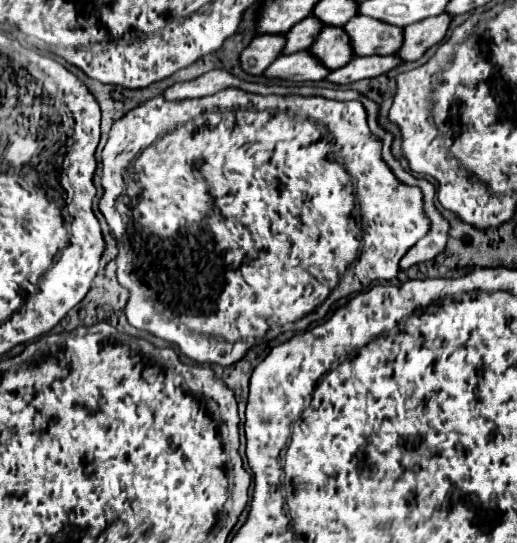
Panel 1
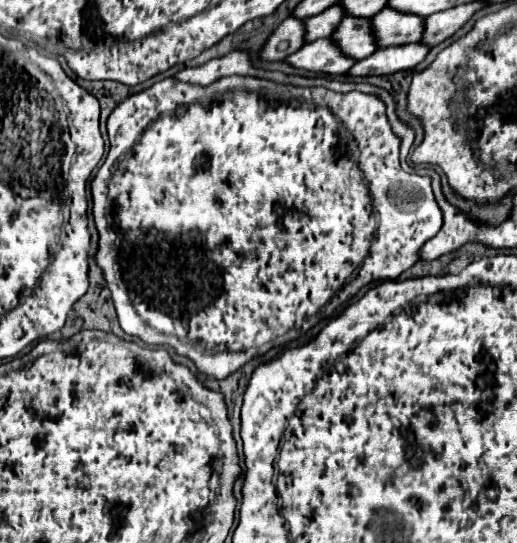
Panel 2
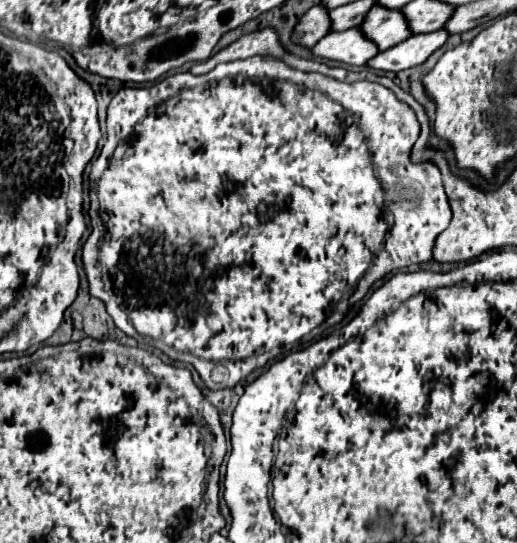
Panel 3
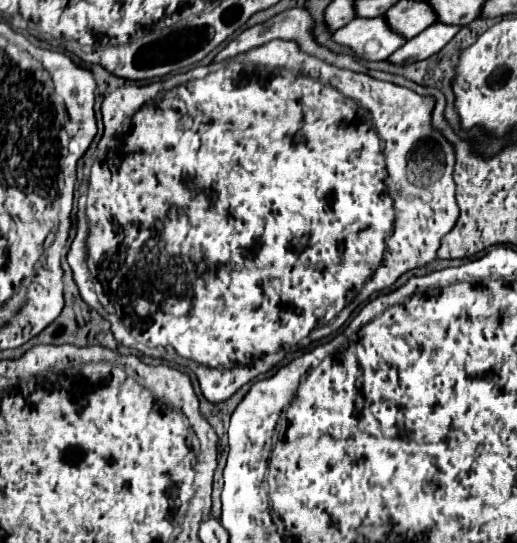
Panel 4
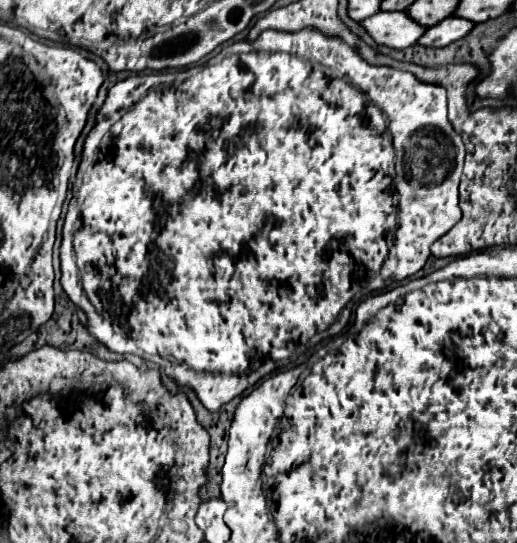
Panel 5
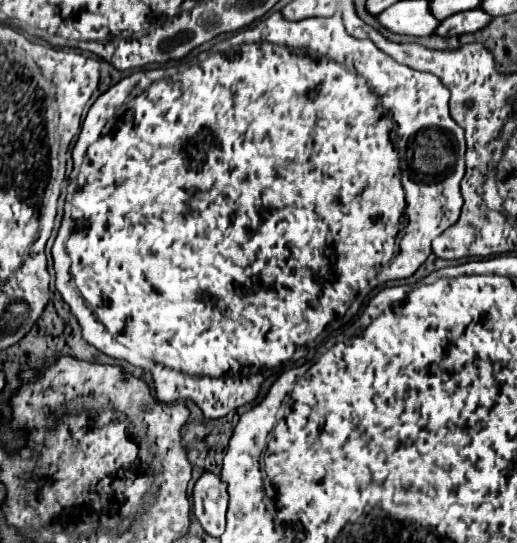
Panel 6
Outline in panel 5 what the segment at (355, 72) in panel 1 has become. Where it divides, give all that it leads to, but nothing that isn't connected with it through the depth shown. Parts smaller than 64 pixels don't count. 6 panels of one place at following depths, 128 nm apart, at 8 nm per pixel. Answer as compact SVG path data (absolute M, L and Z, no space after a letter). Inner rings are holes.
M448 16L448 20L442 20L440 24L428 28L426 34L418 42L422 46L442 48L442 46L448 46L448 44L460 40L462 36L466 36L470 32L470 28L474 28L474 24L470 20L460 20L458 16Z

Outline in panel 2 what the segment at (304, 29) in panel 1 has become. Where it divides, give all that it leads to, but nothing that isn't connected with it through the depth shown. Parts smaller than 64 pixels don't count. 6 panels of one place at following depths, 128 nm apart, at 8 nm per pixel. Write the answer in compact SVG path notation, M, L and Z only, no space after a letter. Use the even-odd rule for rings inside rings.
M340 4L306 18L306 42L314 42L318 38L330 38L332 32L336 32L336 24L340 24L340 20L346 18L344 8L340 8Z

